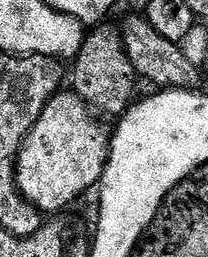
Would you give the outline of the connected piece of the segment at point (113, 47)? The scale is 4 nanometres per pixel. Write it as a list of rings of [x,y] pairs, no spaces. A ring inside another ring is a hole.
[[[106,23],[99,24],[85,34],[82,50],[72,61],[74,64],[72,89],[95,114],[103,118],[118,119],[132,104],[136,74],[132,67],[132,59],[126,54],[121,32],[117,28],[109,29],[108,26]]]

